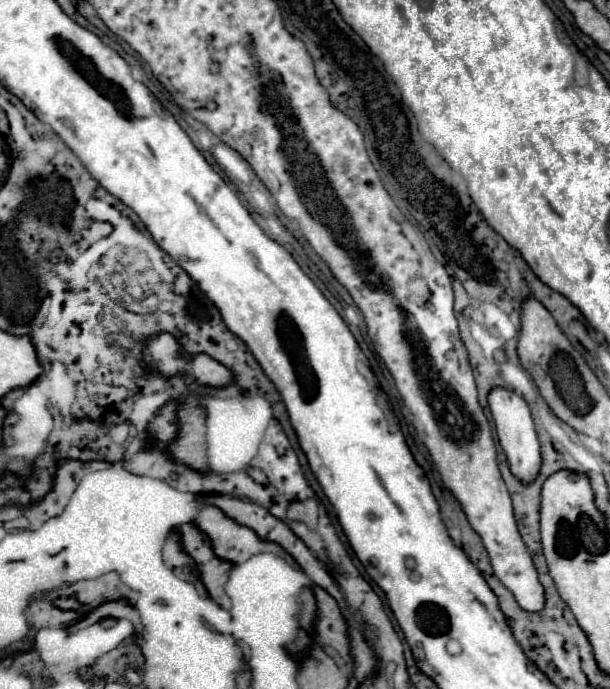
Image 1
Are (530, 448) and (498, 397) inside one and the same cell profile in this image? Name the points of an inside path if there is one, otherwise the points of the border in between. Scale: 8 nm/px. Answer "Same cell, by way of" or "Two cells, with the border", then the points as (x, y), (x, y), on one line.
Same cell, by way of (526, 443)

